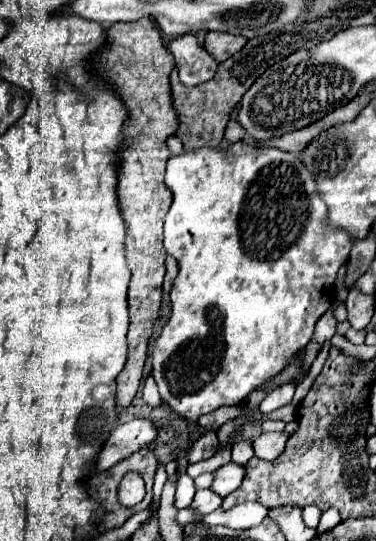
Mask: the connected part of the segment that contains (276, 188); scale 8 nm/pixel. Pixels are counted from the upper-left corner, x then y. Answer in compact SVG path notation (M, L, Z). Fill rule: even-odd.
M236 142L226 150L216 148L200 148L186 150L180 156L172 156L166 168L166 186L174 194L174 202L164 220L164 246L170 256L178 260L180 272L170 290L172 314L160 336L154 340L152 350L152 376L158 384L160 398L168 406L168 416L160 422L160 428L168 428L174 418L184 422L196 422L200 416L214 412L220 406L238 406L242 404L252 390L256 390L264 380L278 374L286 360L300 352L314 336L314 326L320 318L320 300L328 304L334 300L334 280L338 268L348 260L352 240L344 230L332 230L326 220L326 206L316 192L316 184L312 174L308 174L298 154L282 152L276 148L250 148L246 142Z

